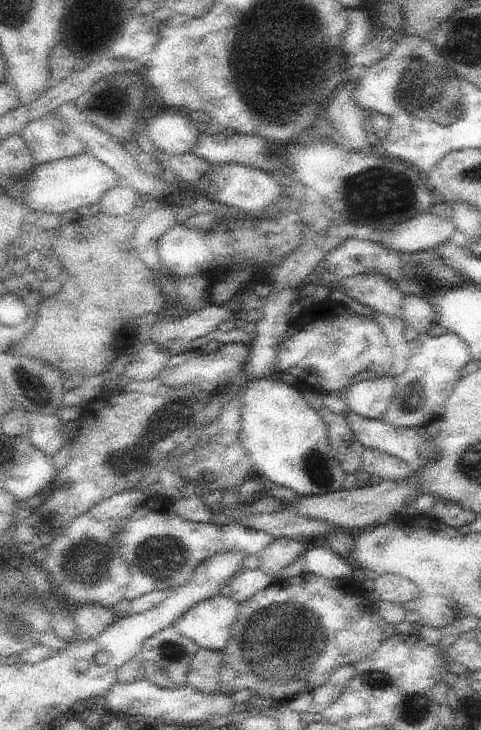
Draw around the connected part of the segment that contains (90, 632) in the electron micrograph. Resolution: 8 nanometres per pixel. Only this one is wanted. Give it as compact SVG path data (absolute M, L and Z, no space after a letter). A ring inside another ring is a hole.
M88 603L75 609L75 623L77 624L77 638L85 641L102 634L114 621L118 620L116 612L102 606L100 603Z

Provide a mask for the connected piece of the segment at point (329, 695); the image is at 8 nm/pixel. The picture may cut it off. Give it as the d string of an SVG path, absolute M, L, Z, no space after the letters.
M344 665L342 668L338 668L322 686L314 688L312 692L313 701L308 712L322 714L327 706L334 704L348 686L354 673L355 668L352 665Z

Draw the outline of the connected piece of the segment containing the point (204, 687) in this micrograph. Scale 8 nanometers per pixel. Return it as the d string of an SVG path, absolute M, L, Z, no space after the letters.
M200 647L190 663L187 684L209 695L218 693L222 665L223 651Z

